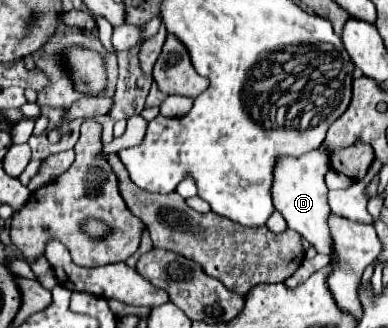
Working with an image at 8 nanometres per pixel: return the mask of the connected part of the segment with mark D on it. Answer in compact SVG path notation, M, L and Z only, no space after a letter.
M319 149L309 151L301 157L283 157L275 163L273 169L271 197L275 209L287 221L287 227L305 237L317 249L317 253L325 253L331 257L331 241L327 233L327 213L331 213L327 205L327 185L325 185L327 169L329 161Z

